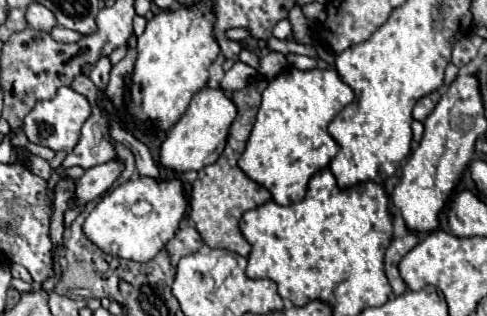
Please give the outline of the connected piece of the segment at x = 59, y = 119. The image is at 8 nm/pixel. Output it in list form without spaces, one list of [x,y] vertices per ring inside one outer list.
[[[61,87],[57,97],[51,101],[39,101],[35,109],[25,117],[23,131],[31,143],[49,147],[53,151],[69,151],[77,145],[83,123],[91,117],[91,103],[85,95],[73,91],[71,87]]]

